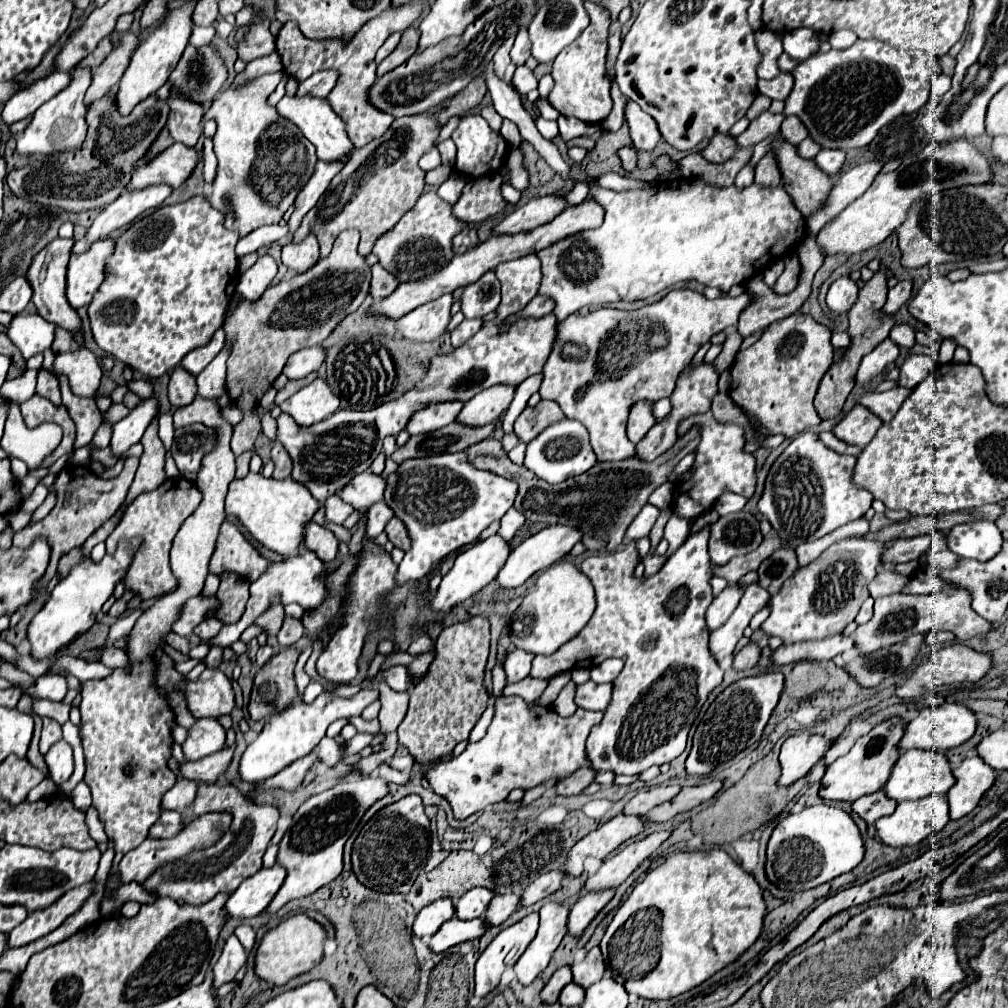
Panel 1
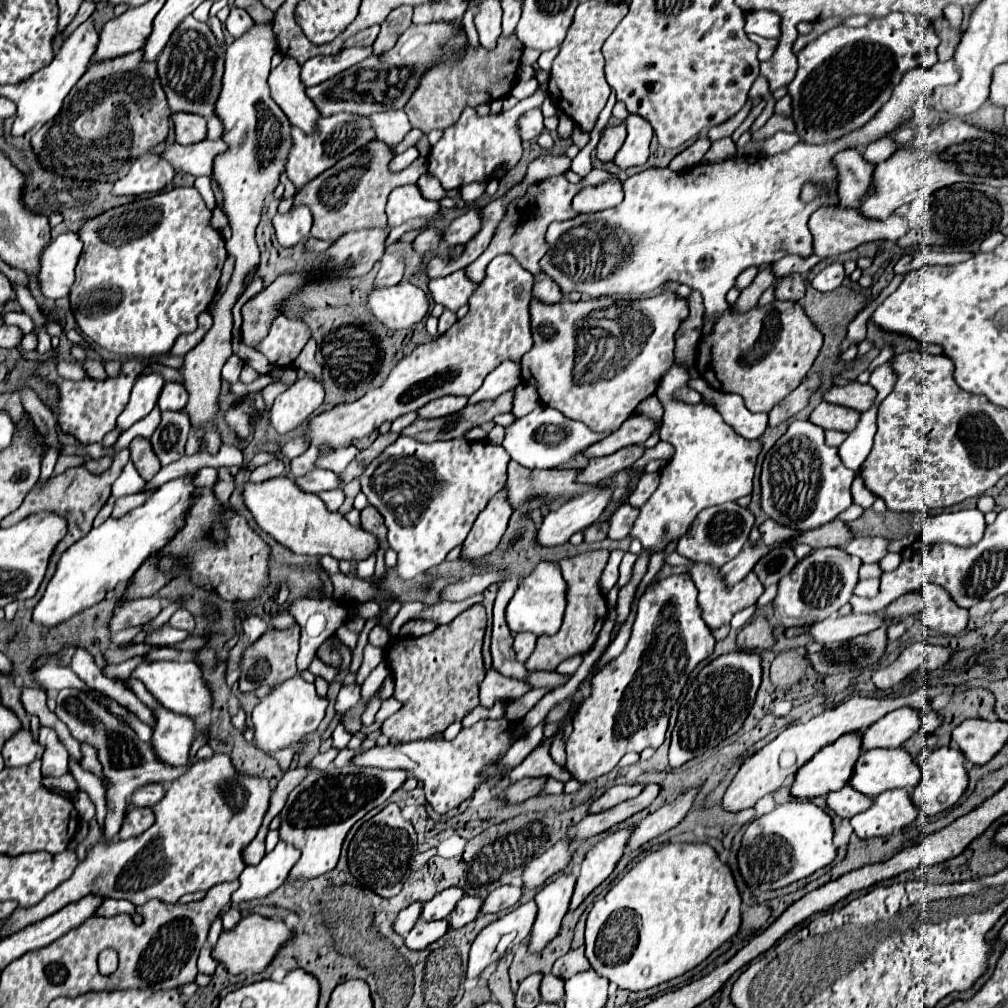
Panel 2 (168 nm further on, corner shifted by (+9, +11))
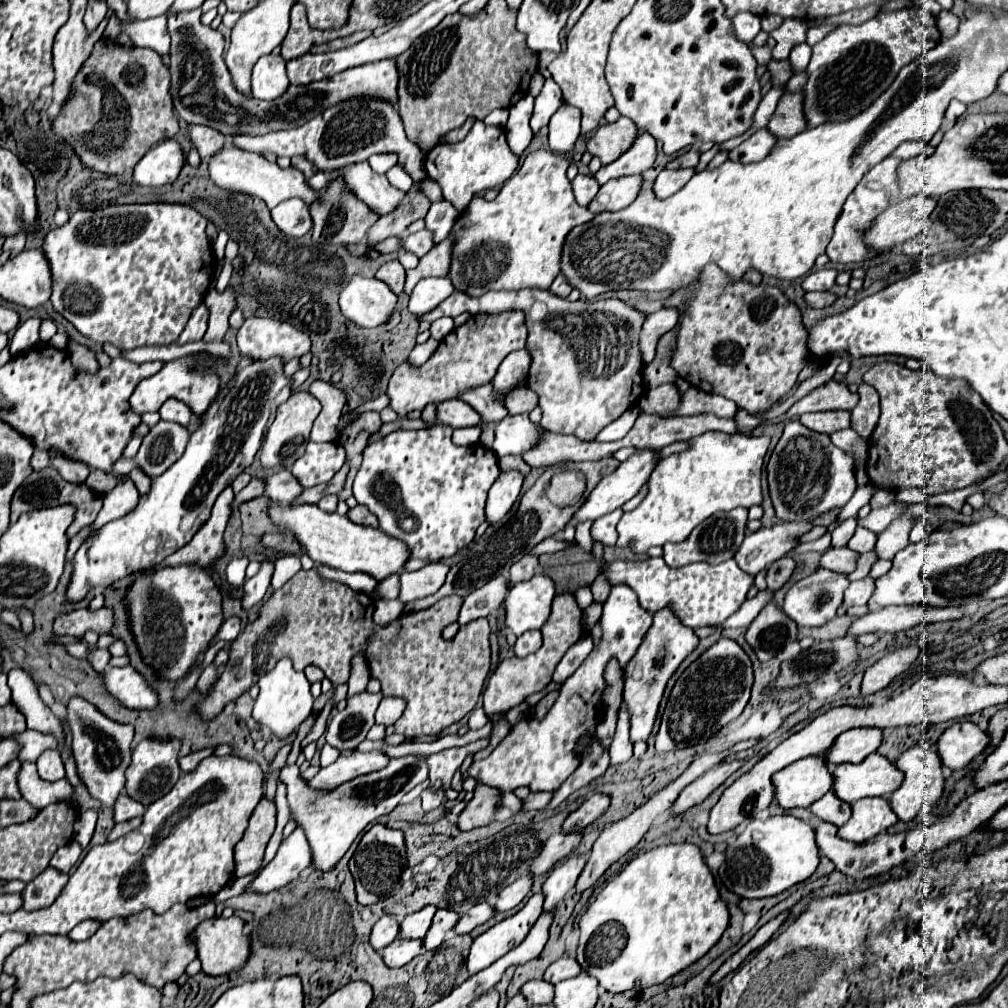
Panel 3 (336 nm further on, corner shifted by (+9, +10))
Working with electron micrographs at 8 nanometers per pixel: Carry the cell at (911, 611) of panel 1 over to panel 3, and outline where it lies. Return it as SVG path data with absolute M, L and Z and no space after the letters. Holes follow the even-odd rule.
M863 578L857 582L851 582L849 588L845 590L845 606L862 606L866 605L873 594L875 580L873 578Z

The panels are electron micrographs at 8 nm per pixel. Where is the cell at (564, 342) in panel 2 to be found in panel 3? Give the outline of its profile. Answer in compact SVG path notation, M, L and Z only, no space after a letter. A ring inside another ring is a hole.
M459 290L453 292L447 300L443 300L433 312L421 316L421 320L435 322L441 316L459 316L463 312L469 314L495 314L501 310L519 308L525 312L525 324L529 328L527 350L531 354L531 370L527 378L527 386L537 392L539 406L543 410L541 426L559 434L573 434L581 440L595 440L597 432L605 428L609 422L617 420L625 410L635 406L641 396L647 392L643 384L643 356L639 348L639 338L643 332L645 314L619 298L601 298L601 300L563 300L549 290L517 290L517 292L489 292L481 298L469 298Z

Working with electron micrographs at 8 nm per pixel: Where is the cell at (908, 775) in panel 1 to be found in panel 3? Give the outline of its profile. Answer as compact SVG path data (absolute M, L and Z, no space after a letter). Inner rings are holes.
M869 754L861 764L841 764L833 770L833 792L845 800L855 802L867 796L889 796L901 786L905 774L881 754Z

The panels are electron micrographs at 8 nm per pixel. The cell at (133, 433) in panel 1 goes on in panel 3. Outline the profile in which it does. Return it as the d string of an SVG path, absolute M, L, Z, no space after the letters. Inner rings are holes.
M185 356L185 358L179 358L179 360L171 360L167 362L157 374L145 378L137 390L133 392L133 396L129 398L129 404L133 408L135 414L145 414L145 412L157 412L161 408L161 404L167 400L167 398L177 398L177 400L183 400L195 414L203 414L211 400L217 396L221 388L221 382L217 378L215 372L203 372L203 374L197 374L193 372L193 358L191 356Z

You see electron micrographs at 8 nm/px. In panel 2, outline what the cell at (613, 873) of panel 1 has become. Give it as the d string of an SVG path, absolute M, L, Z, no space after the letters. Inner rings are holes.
M691 789L687 793L681 793L675 801L665 803L661 809L647 815L645 819L641 819L641 823L635 827L633 837L627 843L627 851L639 849L647 841L651 841L651 839L659 837L661 833L665 833L665 831L673 829L675 825L679 825L683 821L683 817L689 813L697 793L699 793L699 789Z

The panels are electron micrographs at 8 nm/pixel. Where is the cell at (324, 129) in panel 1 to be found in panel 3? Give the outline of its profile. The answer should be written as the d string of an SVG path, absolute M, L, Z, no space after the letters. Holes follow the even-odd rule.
M263 56L253 66L251 76L253 96L259 100L275 100L289 88L289 78L285 74L285 60L281 56Z

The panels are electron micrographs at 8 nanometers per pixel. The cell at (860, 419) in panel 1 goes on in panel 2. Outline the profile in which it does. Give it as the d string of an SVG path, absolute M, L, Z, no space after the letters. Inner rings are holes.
M819 403L813 413L809 415L809 421L821 429L835 429L835 431L853 431L857 421L859 421L859 413L841 405L829 405L829 403Z

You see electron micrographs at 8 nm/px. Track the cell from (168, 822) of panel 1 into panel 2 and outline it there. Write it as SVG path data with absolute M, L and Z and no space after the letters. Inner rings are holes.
M129 809L129 813L125 813L121 831L119 831L119 839L129 839L129 837L137 837L139 833L147 831L153 825L155 817L151 809Z

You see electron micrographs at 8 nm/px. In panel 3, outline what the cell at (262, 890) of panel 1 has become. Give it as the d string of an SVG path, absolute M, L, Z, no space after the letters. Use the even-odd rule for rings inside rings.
M295 828L291 836L287 836L275 858L257 872L255 880L247 884L247 892L257 892L257 894L269 894L273 890L283 888L291 880L299 876L303 868L311 864L311 850L305 838L305 832L301 828Z

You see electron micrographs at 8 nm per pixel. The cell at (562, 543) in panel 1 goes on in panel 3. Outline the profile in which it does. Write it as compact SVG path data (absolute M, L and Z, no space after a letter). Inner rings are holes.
M639 450L635 456L631 456L631 458L627 458L625 462L621 462L621 466L619 466L613 474L609 474L609 476L605 476L605 478L599 480L599 484L593 488L593 492L589 494L589 498L585 500L585 504L573 514L571 524L575 526L575 524L585 522L585 520L591 520L591 522L593 522L593 520L597 520L597 518L613 512L615 508L621 508L621 506L623 506L629 498L633 498L633 496L639 492L639 488L649 480L649 476L651 476L657 460L659 460L659 456L655 456L653 450Z

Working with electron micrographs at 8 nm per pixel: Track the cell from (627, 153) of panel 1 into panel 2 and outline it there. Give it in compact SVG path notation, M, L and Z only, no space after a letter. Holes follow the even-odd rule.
M625 123L615 125L615 127L605 127L603 133L601 133L601 139L597 143L597 149L595 149L597 159L601 159L601 161L613 161L615 153L621 149L625 137L627 137Z

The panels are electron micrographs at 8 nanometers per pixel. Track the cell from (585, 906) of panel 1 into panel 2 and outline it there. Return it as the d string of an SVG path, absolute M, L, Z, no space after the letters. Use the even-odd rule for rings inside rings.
M635 823L629 827L621 827L613 833L609 833L605 839L601 839L587 851L569 909L577 909L581 905L581 901L611 875L611 871L619 863L621 855L625 853L625 845L627 845L633 829L635 829Z

